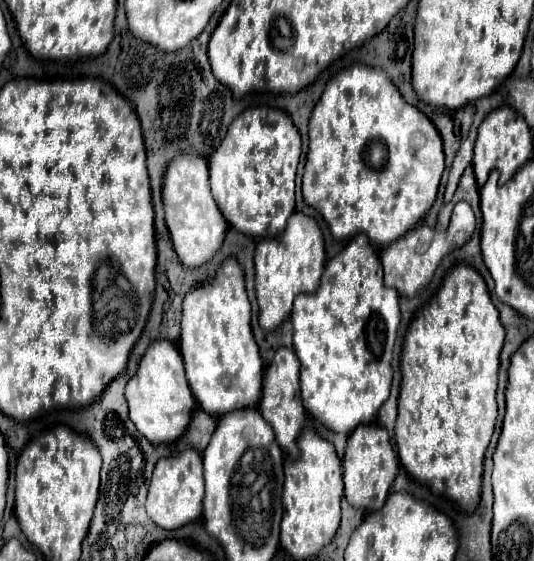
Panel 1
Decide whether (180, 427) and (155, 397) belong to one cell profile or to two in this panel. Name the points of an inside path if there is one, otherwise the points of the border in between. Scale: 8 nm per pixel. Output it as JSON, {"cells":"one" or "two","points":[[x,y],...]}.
{"cells":"one","points":[[172,427],[165,423]]}

